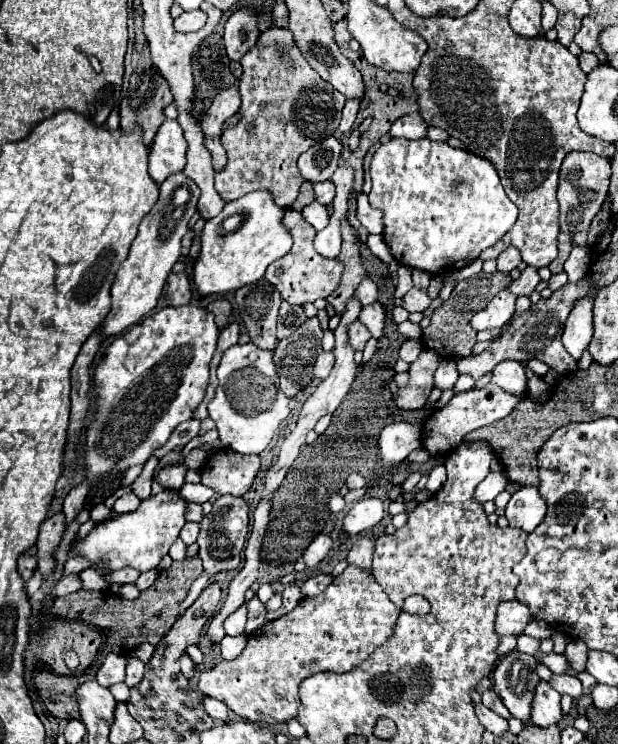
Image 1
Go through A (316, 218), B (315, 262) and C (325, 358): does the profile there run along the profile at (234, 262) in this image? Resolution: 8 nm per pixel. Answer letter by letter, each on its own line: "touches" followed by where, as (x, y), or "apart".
A: apart
B: touches (289, 249)
C: apart

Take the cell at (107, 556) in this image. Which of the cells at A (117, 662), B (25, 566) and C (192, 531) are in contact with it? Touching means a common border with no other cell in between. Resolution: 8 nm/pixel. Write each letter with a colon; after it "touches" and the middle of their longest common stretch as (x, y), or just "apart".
A: apart
B: apart
C: touches (181, 529)

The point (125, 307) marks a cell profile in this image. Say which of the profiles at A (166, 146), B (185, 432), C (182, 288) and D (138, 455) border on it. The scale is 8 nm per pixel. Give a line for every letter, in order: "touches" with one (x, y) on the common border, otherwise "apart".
A: touches (170, 174)
B: apart
C: touches (166, 282)
D: touches (134, 324)

